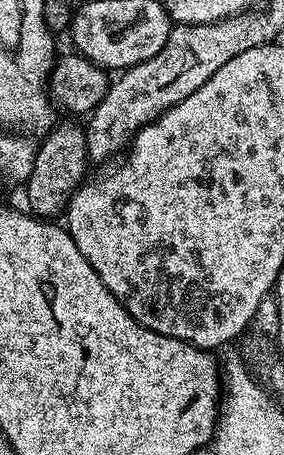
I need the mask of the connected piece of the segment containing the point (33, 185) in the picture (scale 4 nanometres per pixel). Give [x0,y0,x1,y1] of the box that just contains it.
[24,122,87,220]

